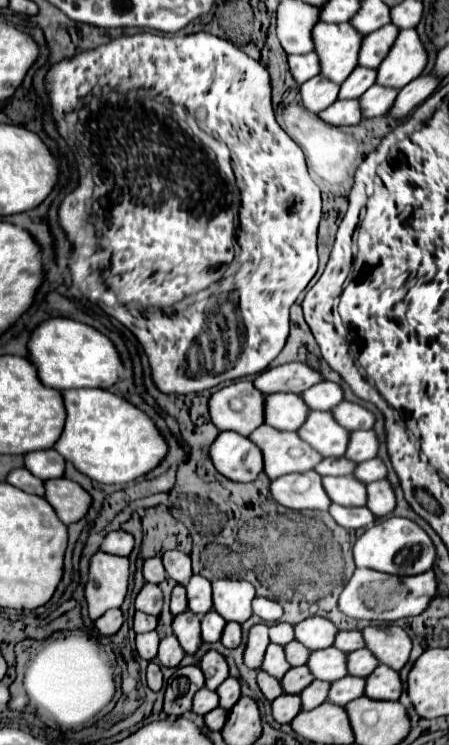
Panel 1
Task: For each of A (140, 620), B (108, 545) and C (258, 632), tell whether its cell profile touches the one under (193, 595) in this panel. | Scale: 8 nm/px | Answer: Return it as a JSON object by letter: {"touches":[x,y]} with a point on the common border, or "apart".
{"A":"apart","B":"apart","C":"apart"}

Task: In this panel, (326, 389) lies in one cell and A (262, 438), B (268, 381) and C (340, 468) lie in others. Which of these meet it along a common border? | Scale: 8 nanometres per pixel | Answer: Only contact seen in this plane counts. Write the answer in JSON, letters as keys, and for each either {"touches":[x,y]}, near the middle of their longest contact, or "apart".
{"A":"apart","B":{"touches":[311,386]},"C":"apart"}

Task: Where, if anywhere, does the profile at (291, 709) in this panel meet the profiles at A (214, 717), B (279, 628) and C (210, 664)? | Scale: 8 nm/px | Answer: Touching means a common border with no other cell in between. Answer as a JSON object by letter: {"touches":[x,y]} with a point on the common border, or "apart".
{"A":"apart","B":"apart","C":"apart"}

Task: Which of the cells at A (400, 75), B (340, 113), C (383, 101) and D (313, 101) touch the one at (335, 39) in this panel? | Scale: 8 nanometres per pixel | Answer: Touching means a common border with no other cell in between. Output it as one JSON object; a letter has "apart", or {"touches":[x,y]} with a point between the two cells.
{"A":"apart","B":"apart","C":"apart","D":{"touches":[329,79]}}

